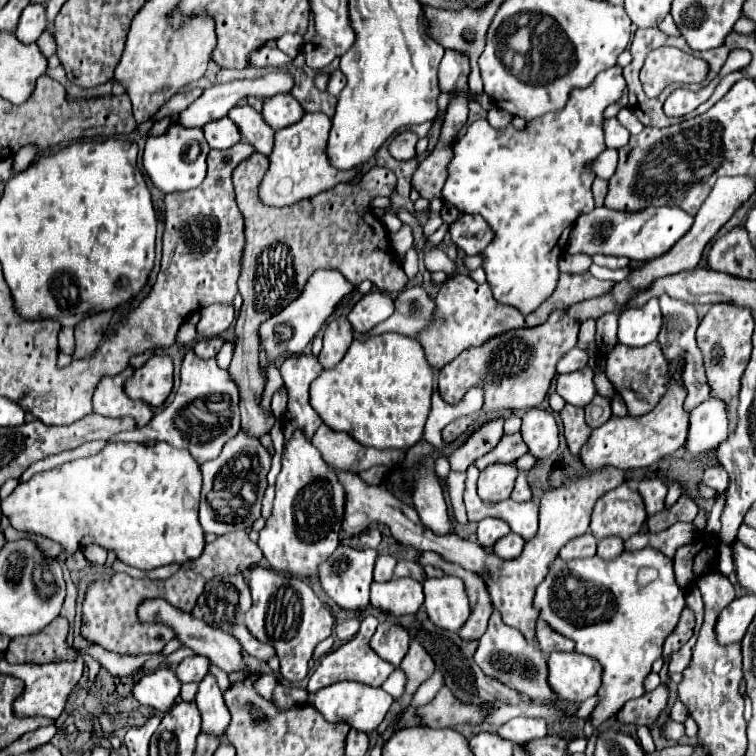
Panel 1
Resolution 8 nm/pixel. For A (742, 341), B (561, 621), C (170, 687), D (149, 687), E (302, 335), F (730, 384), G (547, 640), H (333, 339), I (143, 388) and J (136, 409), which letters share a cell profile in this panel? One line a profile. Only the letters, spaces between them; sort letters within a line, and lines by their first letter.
A F
B
C D
E
G
H
I
J

